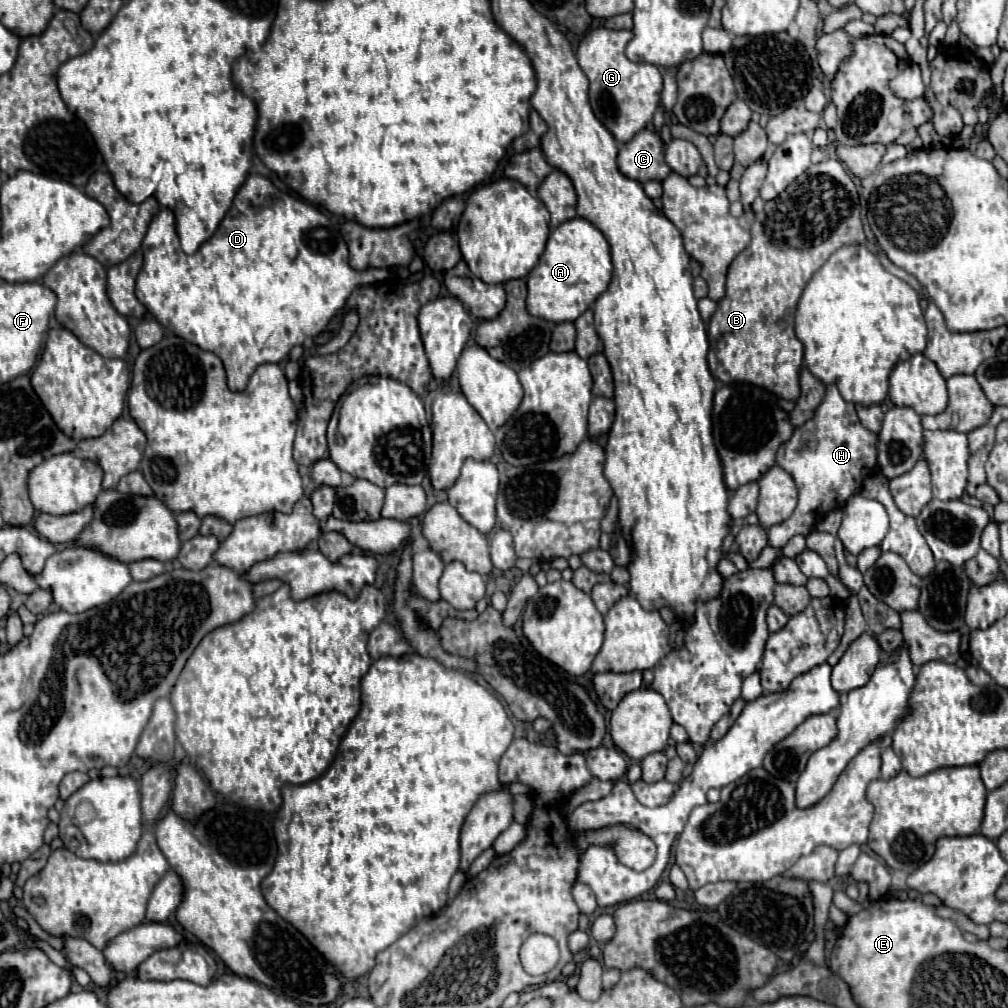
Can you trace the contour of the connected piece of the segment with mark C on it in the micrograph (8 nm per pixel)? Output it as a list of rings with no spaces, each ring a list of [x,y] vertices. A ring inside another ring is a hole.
[[[640,130],[630,142],[618,150],[618,168],[636,182],[662,182],[672,170],[664,162],[664,144],[652,130]]]

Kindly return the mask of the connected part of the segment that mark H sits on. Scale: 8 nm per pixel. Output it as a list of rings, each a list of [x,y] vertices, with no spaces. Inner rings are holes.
[[[826,386],[826,396],[814,416],[802,428],[796,428],[794,436],[778,450],[776,464],[794,478],[798,488],[798,506],[788,520],[768,528],[770,546],[782,548],[794,534],[808,534],[818,518],[842,508],[850,496],[860,492],[864,478],[868,478],[878,466],[876,442],[878,434],[860,424],[854,404],[846,402],[836,386]],[[802,436],[812,436],[814,440],[806,446],[802,444]]]

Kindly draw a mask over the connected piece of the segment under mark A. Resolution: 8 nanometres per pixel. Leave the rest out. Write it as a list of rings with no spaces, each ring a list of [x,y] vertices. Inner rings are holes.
[[[584,218],[560,224],[548,238],[540,262],[528,274],[528,312],[548,322],[574,322],[608,288],[612,260],[606,238]]]

